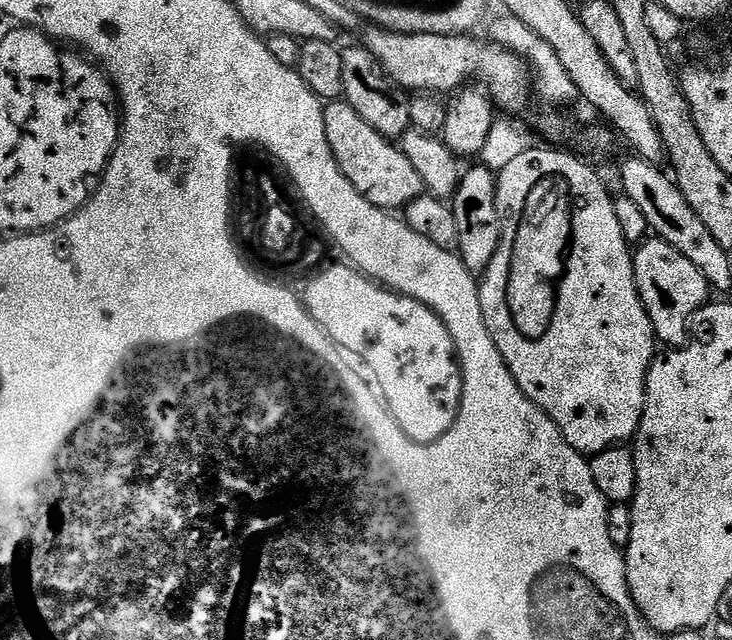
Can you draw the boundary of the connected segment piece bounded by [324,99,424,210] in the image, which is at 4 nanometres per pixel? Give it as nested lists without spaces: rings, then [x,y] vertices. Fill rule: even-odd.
[[[343,99],[324,104],[324,133],[336,159],[336,168],[348,187],[364,200],[385,210],[403,210],[424,192],[424,179],[410,158],[389,137],[378,134]]]

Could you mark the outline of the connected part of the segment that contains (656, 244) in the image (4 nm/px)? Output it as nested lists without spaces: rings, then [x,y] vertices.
[[[649,238],[635,249],[632,257],[638,294],[648,311],[652,329],[657,341],[669,349],[682,348],[689,343],[688,327],[693,327],[694,317],[699,308],[709,303],[710,285],[708,279],[686,258],[678,254],[670,242]]]

